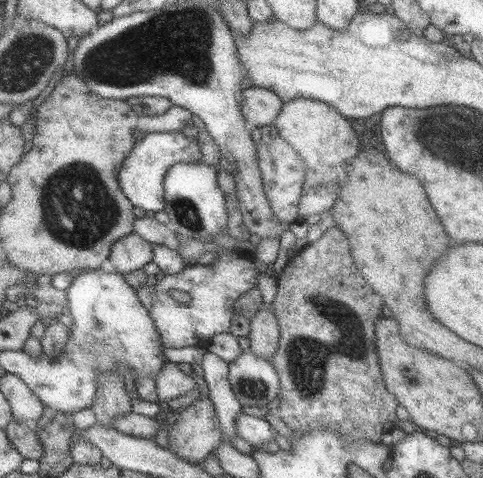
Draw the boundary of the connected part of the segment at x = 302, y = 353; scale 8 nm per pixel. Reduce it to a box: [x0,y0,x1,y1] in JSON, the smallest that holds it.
[271,226,399,443]

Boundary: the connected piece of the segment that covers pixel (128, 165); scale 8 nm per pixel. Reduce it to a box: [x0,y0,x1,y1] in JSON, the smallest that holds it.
[118,131,202,212]

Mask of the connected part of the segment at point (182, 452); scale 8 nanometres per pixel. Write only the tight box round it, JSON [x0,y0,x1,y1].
[168,385,224,462]

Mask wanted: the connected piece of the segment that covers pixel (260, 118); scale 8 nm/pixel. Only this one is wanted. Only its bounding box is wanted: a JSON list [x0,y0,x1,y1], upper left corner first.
[241,86,283,127]

